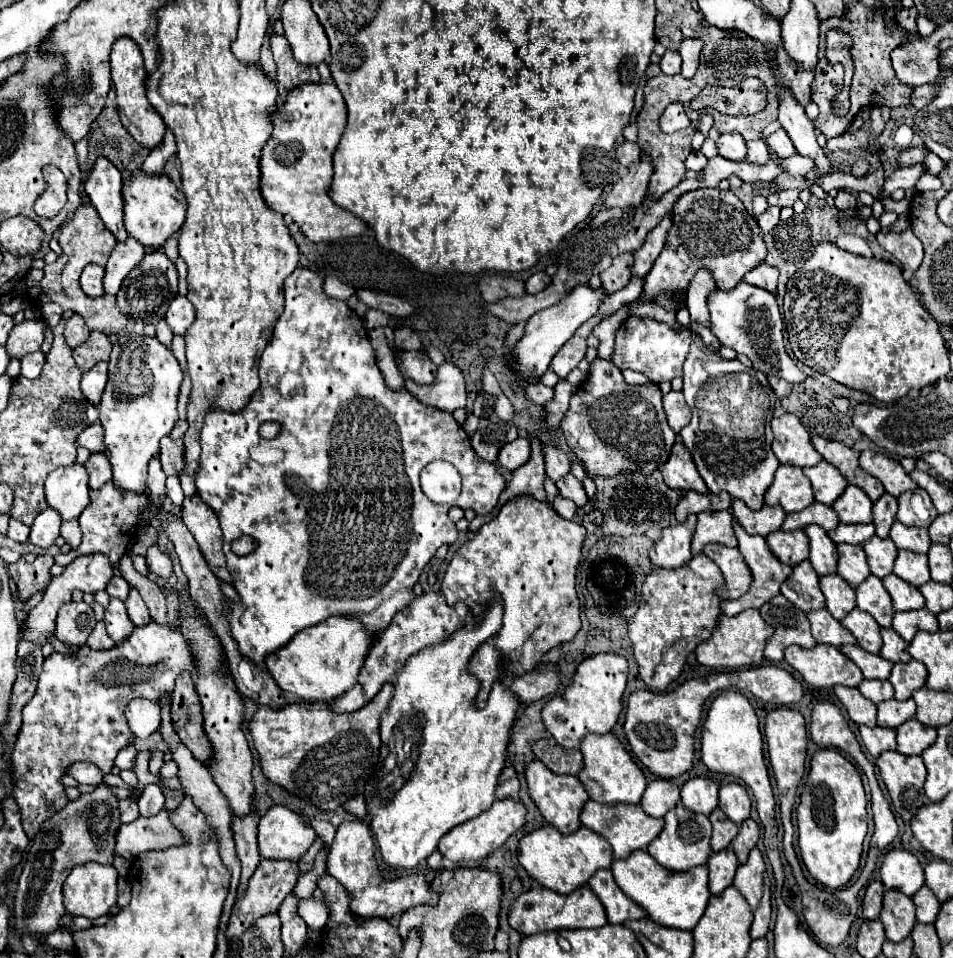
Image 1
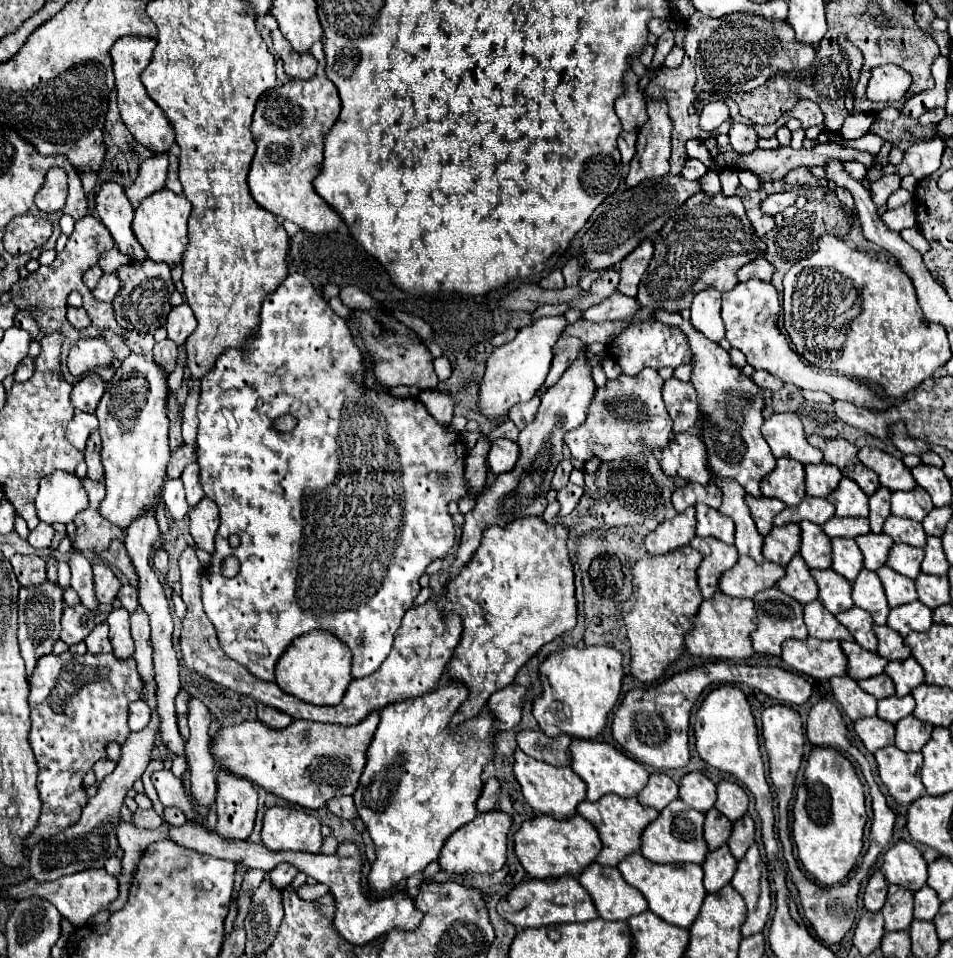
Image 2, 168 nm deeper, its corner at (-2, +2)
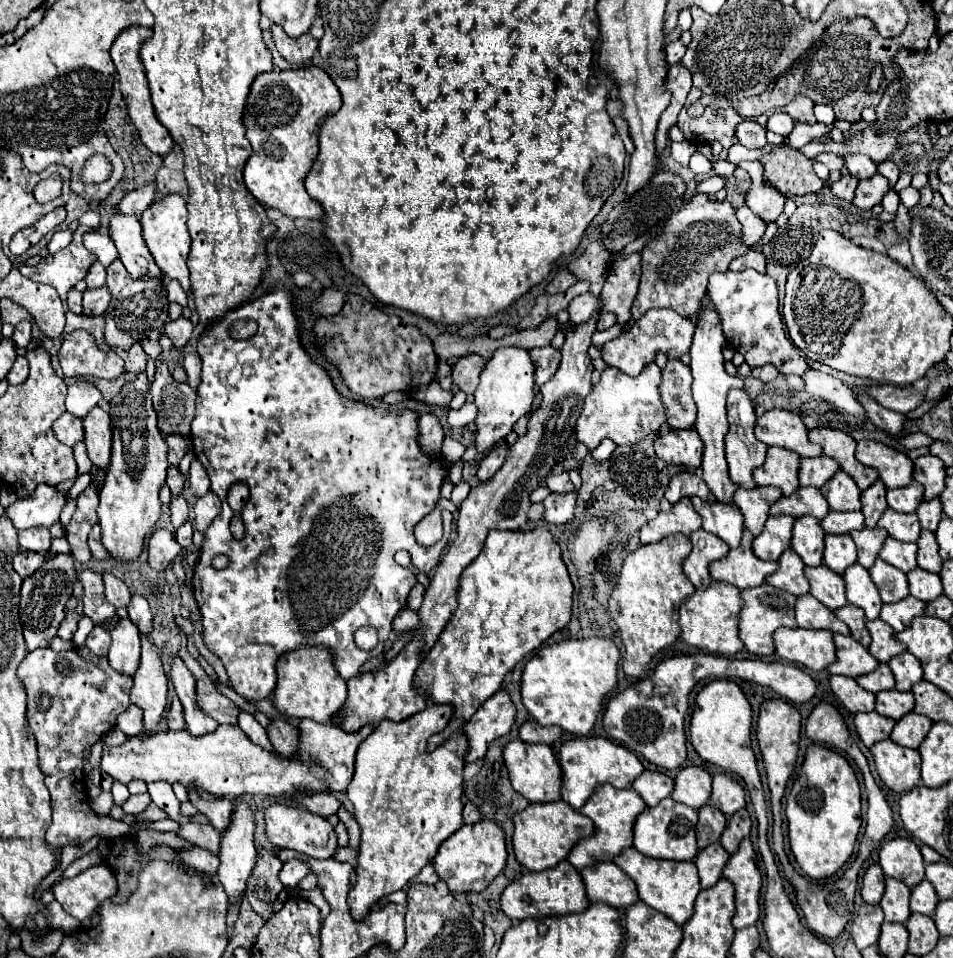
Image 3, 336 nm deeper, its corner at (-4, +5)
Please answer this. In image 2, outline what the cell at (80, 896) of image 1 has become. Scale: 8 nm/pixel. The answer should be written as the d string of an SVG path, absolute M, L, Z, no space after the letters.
M94 868L94 870L82 870L72 876L62 876L54 882L38 882L32 878L20 883L20 886L10 888L10 896L18 900L34 896L34 894L52 902L58 908L58 912L70 920L72 926L84 926L90 916L98 914L100 910L104 910L110 902L118 898L118 880L110 876L104 868Z

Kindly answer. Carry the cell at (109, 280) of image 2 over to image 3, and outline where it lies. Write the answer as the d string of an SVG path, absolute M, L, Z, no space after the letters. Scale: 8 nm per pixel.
M106 285L98 289L86 289L84 291L84 315L104 315L110 303L110 291Z

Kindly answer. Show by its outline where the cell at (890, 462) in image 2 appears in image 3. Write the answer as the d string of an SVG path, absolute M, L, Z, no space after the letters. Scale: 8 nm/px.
M860 441L856 449L856 459L862 465L874 467L888 489L908 487L914 481L914 463L908 459L908 455L892 447L886 447L884 443Z

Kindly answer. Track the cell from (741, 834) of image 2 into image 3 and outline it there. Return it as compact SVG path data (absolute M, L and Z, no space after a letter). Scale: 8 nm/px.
M746 809L736 811L736 813L730 817L730 821L728 821L728 825L726 825L726 829L724 829L722 837L720 837L722 847L724 847L730 855L736 853L740 841L750 835L750 829L752 829L752 821L750 821L748 811L746 811Z

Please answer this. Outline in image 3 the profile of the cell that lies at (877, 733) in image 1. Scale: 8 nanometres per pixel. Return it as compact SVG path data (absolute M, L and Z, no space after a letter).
M876 711L858 713L854 717L854 725L856 725L856 731L858 731L858 735L866 747L872 747L872 743L890 739L890 733L894 729L894 721L878 715Z

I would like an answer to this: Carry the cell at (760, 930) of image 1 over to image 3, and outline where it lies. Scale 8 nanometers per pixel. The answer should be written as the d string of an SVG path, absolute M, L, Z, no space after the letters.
M744 839L738 853L730 857L728 865L724 867L724 877L736 887L736 915L732 919L734 929L754 925L760 917L762 875L756 867L756 851L750 839Z

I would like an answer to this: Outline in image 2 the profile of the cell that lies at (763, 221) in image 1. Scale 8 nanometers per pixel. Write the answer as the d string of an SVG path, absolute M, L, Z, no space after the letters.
M760 208L748 210L748 212L746 212L746 216L748 216L750 224L754 226L754 232L756 232L760 238L762 238L766 232L770 232L770 228L774 228L774 220L772 220L772 216L762 214L762 210L760 210Z

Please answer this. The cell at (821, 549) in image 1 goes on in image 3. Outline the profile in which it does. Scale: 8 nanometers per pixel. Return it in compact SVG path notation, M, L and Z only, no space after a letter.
M800 517L794 523L792 533L792 549L802 557L802 561L812 565L822 565L822 553L824 553L824 529L820 527L820 521L814 517Z

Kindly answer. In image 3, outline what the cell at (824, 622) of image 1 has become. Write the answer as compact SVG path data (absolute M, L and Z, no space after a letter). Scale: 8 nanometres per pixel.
M802 595L796 599L796 621L804 629L828 629L834 633L850 635L848 627L840 623L840 619L836 619L836 615L812 595Z

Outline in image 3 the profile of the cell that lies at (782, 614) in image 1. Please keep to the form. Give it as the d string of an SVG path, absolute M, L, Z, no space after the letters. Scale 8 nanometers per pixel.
M768 583L760 585L760 587L752 587L752 589L744 589L742 591L742 599L744 599L744 609L740 613L740 639L746 645L746 651L754 653L754 655L772 655L776 651L774 647L774 631L780 627L790 627L796 629L796 617L794 617L794 605L796 605L796 597L792 593L786 593L782 589L776 589Z

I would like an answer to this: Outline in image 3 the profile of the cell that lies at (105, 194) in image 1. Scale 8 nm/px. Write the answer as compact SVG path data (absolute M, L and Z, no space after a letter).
M116 209L110 219L110 237L120 253L120 261L134 277L162 277L142 239L142 227L136 215L124 215Z

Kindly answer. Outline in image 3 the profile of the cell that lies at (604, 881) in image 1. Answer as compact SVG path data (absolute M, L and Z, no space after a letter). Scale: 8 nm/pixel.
M596 863L580 871L588 899L606 903L614 909L626 909L638 901L638 891L632 879L614 863Z

